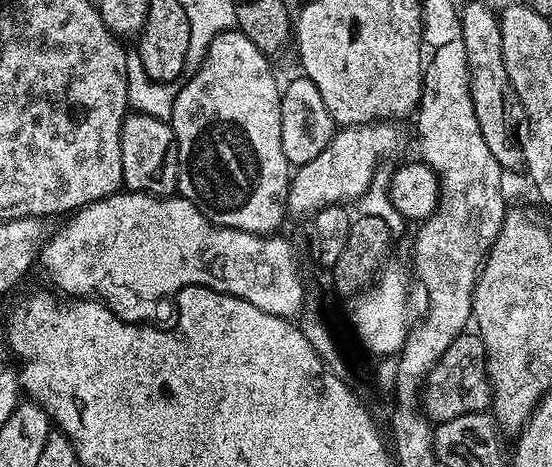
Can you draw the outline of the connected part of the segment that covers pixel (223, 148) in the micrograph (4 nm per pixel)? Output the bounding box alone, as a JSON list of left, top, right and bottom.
[173,30,291,234]

